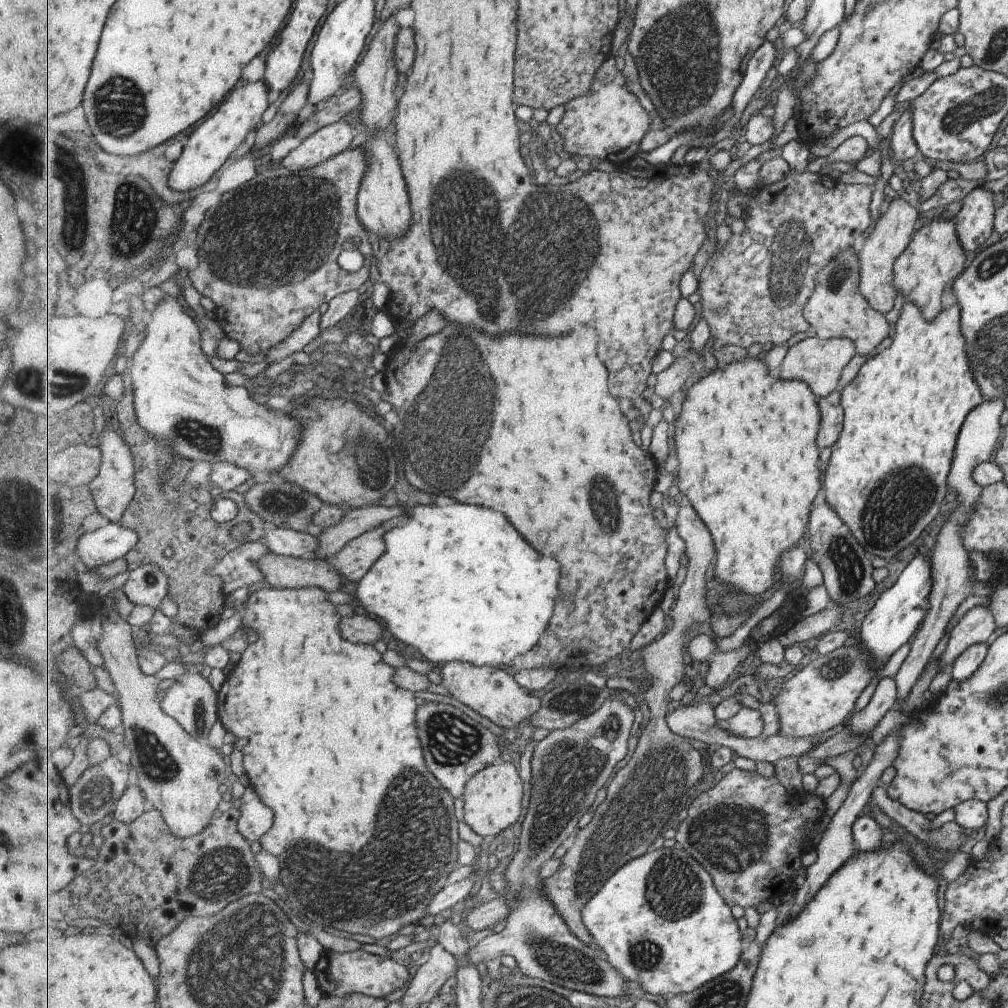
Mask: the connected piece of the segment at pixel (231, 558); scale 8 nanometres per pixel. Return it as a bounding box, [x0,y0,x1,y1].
[215,539,270,594]

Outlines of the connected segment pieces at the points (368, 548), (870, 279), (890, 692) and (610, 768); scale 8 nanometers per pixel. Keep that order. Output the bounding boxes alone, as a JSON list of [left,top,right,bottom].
[[328,520,394,582],[859,198,919,314],[846,677,898,734],[470,698,637,1000]]

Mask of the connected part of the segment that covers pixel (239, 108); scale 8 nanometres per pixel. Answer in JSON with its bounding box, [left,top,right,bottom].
[170,79,270,190]

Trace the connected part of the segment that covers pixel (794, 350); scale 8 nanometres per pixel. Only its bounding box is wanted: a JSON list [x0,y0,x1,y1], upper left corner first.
[778,335,854,397]

